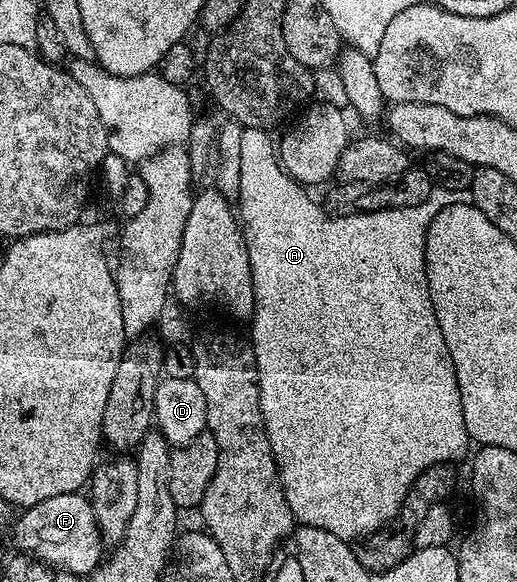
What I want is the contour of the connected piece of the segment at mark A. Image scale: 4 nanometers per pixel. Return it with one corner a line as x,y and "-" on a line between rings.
245,128
243,142
243,209
239,212
244,239
250,243
252,255
252,278
254,279
254,299
256,306
252,312
250,344
254,351
258,383
260,384
260,410
264,416
266,435
270,439
273,458
280,474
286,503
293,518
300,525
318,527
352,543
377,529
383,529
404,506
407,490
426,471
435,465
459,462
459,453
469,452
470,438
460,416
460,392
458,379
454,375
454,363
450,351
444,348
442,327
438,327
438,315
430,299
426,279
426,235
434,215
448,205
467,205
471,202
471,188
437,192
417,205
407,205
401,209
376,209
372,213
360,213
354,217
326,215
325,210
314,198
308,198
299,184
278,167
275,156
269,157
262,139
263,130

